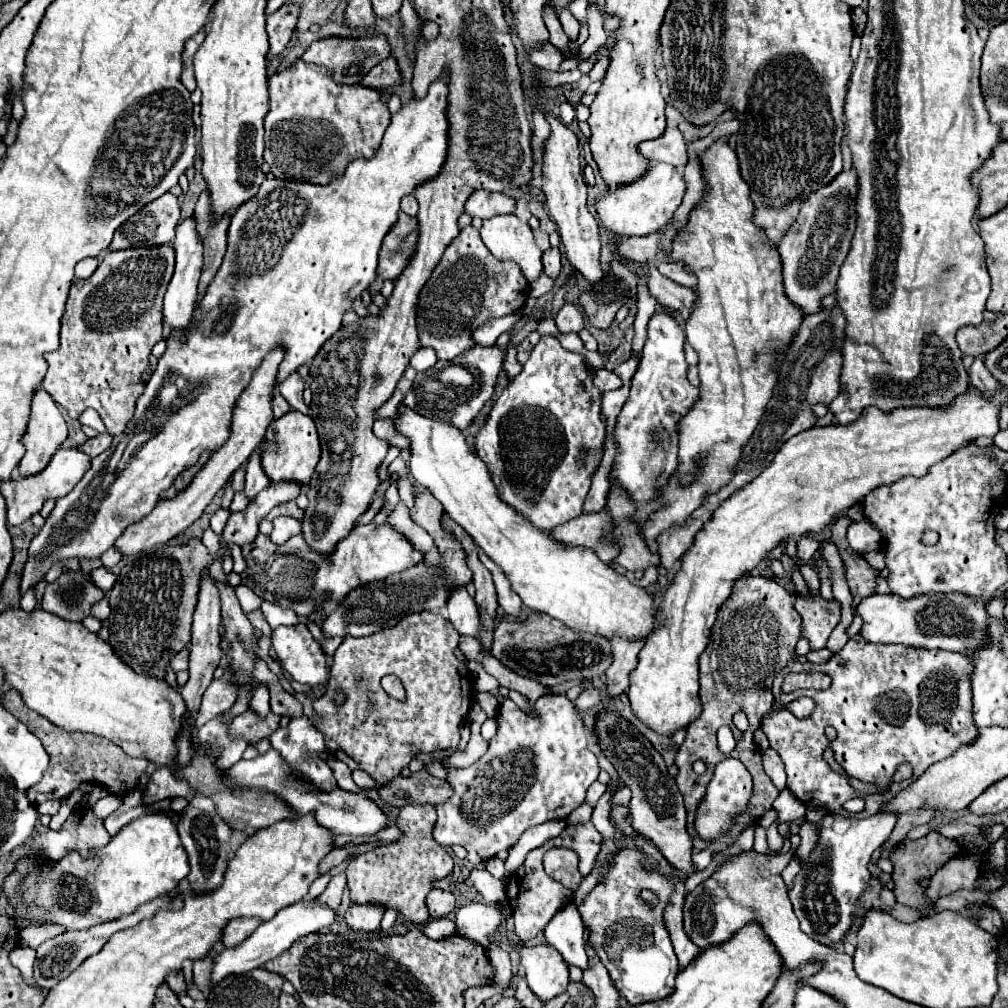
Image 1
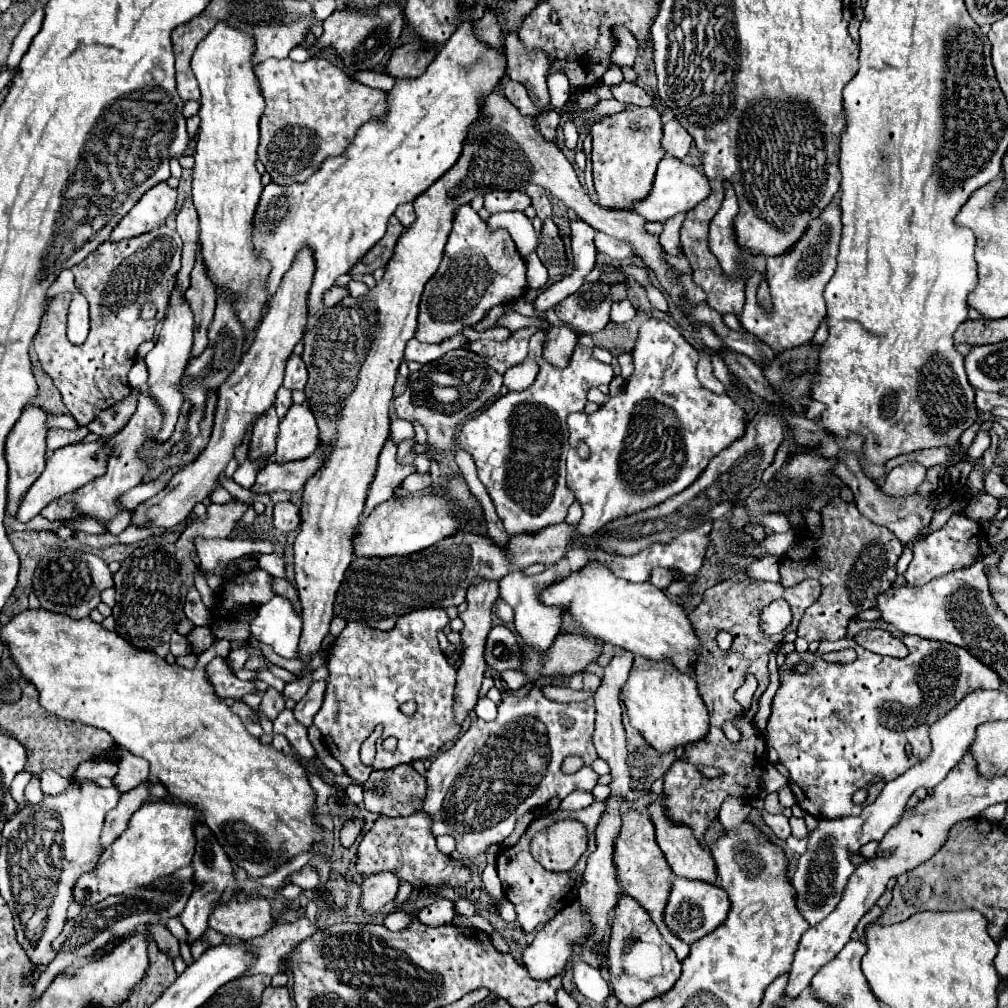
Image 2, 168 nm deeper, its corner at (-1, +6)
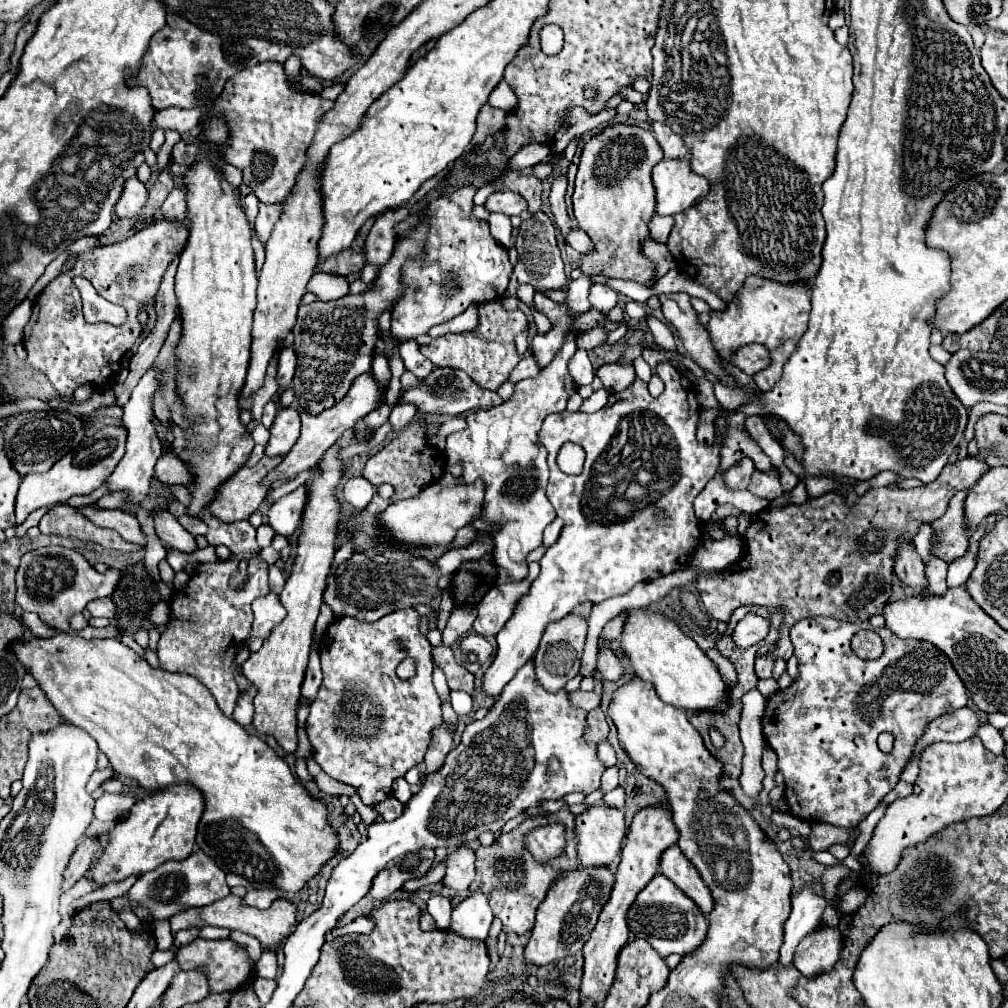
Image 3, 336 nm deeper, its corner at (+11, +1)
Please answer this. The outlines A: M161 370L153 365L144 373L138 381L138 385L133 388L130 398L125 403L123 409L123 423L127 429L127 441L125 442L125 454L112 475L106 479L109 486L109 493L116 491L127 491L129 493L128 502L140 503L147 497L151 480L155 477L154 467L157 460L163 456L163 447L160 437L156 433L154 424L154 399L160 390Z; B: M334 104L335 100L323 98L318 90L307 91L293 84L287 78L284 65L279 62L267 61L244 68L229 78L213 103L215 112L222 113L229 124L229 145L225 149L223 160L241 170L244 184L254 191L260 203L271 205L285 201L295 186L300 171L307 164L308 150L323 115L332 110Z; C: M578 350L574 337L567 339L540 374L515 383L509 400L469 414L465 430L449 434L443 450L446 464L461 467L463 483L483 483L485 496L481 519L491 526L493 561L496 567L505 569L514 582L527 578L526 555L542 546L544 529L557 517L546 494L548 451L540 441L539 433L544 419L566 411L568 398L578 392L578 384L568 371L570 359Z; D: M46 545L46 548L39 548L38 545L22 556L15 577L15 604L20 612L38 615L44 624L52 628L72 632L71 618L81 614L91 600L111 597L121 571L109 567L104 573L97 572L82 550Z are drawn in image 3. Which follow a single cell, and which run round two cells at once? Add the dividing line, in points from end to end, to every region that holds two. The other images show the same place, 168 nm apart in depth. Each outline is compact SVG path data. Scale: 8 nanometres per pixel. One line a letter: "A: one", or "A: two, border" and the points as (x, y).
A: one
B: one
C: one
D: one

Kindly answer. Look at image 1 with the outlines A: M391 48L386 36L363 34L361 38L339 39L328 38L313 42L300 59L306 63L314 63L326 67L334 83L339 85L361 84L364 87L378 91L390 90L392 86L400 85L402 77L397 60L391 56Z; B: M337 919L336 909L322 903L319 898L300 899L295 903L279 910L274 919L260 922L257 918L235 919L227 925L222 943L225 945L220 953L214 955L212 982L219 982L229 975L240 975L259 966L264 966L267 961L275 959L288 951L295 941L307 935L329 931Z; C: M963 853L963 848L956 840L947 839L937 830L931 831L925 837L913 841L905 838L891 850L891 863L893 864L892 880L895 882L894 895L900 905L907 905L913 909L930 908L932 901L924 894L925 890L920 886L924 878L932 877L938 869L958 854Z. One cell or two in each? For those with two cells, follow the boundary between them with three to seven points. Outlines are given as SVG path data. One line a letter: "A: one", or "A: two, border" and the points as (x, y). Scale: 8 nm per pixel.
A: two, border (390, 56), (384, 58), (370, 70), (359, 81), (360, 83)
B: two, border (261, 922), (238, 945), (225, 948)
C: one

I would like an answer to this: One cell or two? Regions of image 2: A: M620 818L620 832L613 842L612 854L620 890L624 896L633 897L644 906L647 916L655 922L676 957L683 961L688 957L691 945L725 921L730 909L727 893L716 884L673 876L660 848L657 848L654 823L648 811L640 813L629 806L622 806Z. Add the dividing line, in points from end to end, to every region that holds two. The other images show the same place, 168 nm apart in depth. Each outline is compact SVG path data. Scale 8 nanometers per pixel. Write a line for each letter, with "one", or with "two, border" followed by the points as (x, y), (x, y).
A: two, border (674, 877), (669, 884), (662, 919), (664, 926), (673, 935), (690, 945)

